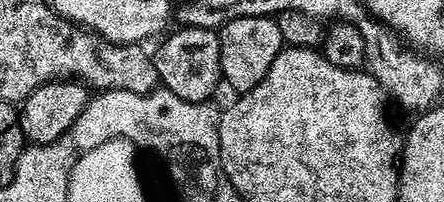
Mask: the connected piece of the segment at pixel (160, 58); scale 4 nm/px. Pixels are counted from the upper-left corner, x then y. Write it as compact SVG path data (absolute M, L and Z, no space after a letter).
M179 26L176 30L178 31L171 30L161 40L163 43L159 45L158 52L153 52L152 55L161 86L167 91L176 93L176 97L184 101L207 102L211 98L210 94L217 89L218 83L220 87L223 82L220 69L219 32L209 31L203 27L184 26Z

